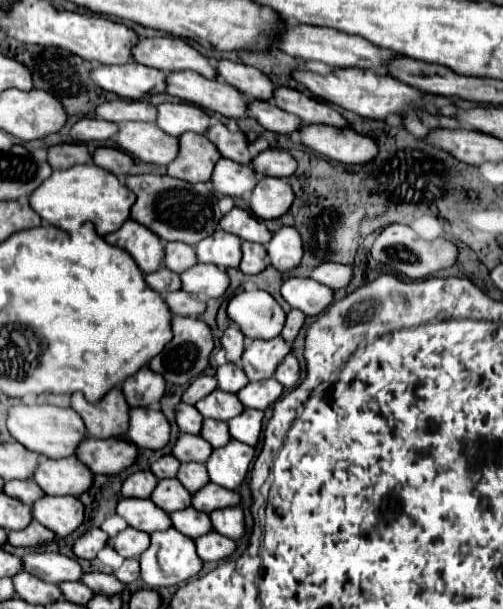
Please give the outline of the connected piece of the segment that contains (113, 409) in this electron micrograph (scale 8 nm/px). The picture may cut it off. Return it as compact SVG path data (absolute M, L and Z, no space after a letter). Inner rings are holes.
M118 387L110 389L98 403L90 403L82 393L72 393L70 407L82 417L90 437L122 437L128 429L128 403Z

